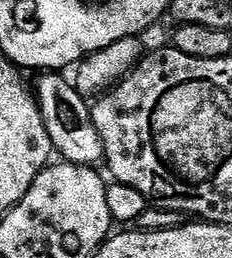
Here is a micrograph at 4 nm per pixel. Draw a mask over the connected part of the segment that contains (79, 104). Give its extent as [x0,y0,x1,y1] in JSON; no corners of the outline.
[33,72,104,166]

